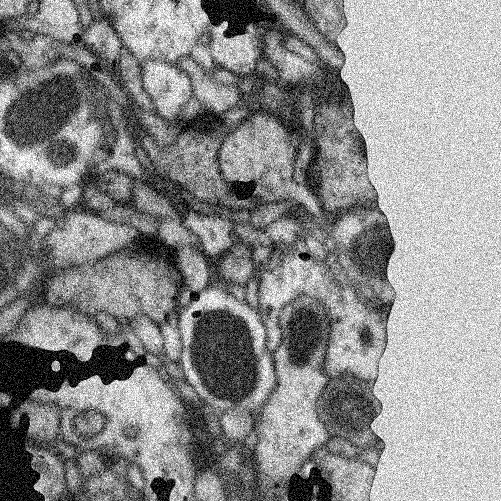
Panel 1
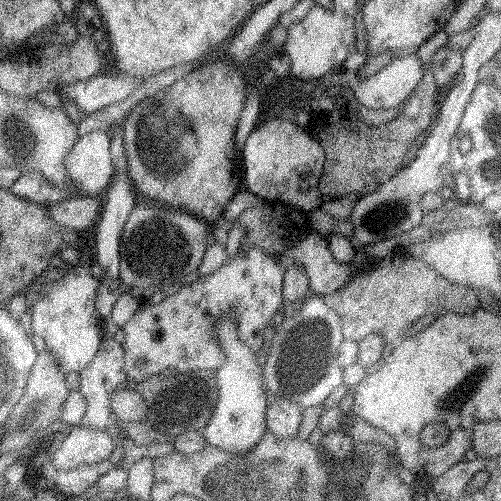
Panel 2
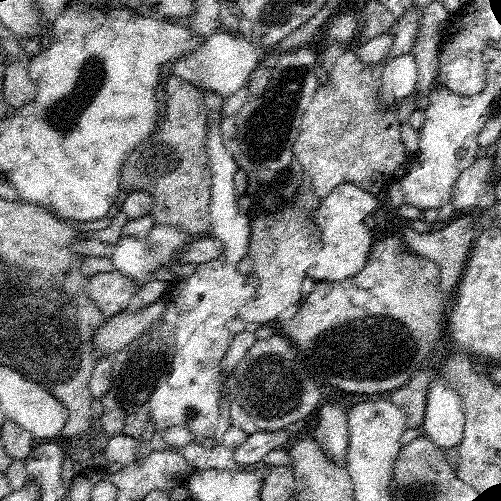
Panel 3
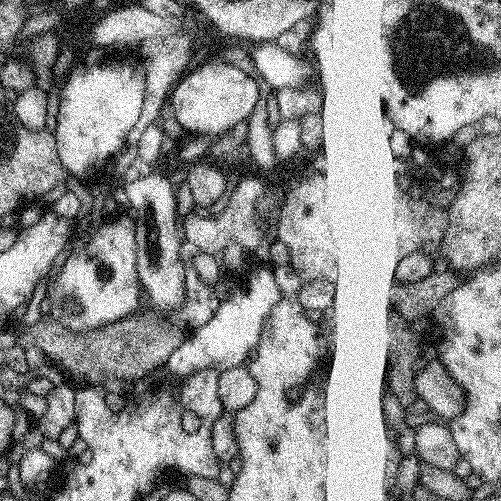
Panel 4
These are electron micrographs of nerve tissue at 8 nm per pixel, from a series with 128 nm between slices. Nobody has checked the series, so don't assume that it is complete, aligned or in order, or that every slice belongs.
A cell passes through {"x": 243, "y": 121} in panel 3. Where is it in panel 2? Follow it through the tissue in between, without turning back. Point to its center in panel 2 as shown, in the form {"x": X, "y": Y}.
{"x": 395, "y": 209}

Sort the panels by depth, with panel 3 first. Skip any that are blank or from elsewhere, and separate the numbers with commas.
3, 2, 1, 4

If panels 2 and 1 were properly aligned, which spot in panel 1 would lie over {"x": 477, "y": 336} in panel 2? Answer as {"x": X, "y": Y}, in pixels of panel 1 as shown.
{"x": 54, "y": 322}

